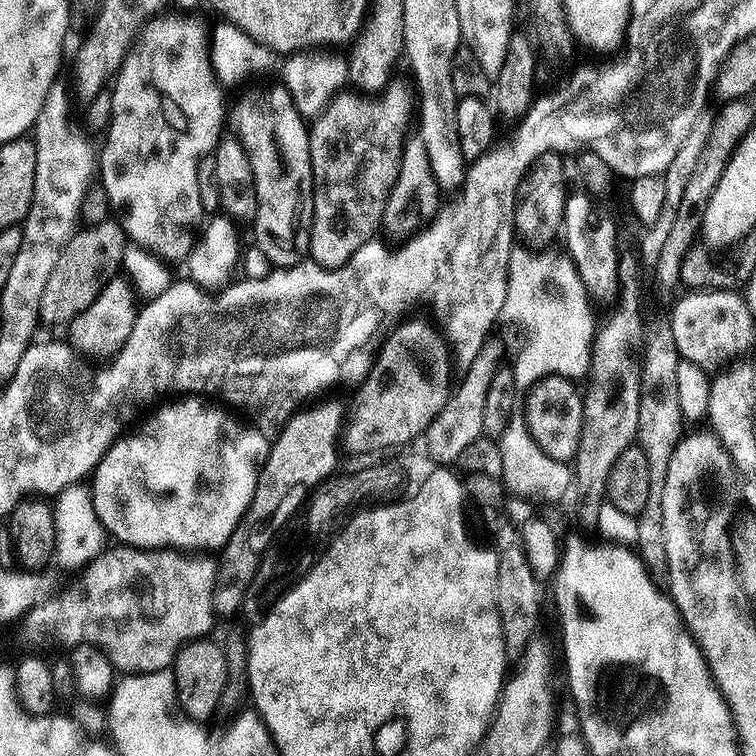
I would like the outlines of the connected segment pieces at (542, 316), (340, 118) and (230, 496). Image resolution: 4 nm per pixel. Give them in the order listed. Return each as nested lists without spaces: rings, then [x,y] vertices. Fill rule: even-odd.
[[[516,246],[510,254],[506,302],[500,315],[505,321],[508,319],[510,323],[517,324],[524,335],[524,345],[516,356],[516,364],[511,365],[517,389],[520,390],[527,390],[549,376],[583,377],[588,371],[588,363],[592,361],[592,337],[595,336],[598,327],[597,317],[592,317],[593,301],[567,251],[552,251]]]
[[[399,78],[393,79],[375,98],[359,91],[341,90],[308,129],[312,167],[311,263],[323,268],[341,268],[357,250],[381,231],[390,190],[398,178],[400,155],[409,135],[408,115],[414,112],[414,92]]]
[[[204,398],[165,403],[133,436],[121,435],[101,458],[90,477],[90,491],[94,510],[113,541],[149,550],[212,554],[234,534],[254,498],[258,469],[268,457],[270,440],[254,426],[239,424],[231,411],[215,406],[220,407]]]

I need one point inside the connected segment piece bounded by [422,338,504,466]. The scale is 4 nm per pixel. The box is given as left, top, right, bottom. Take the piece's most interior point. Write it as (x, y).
(460, 422)

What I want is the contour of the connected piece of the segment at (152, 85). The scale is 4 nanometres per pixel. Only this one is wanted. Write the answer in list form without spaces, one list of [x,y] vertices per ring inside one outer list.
[[[161,14],[144,25],[114,77],[112,120],[103,137],[104,149],[98,152],[98,180],[106,190],[115,219],[131,243],[165,262],[184,262],[196,244],[206,216],[202,198],[198,198],[198,166],[200,159],[209,155],[222,139],[226,128],[226,92],[212,72],[209,29],[204,29],[195,15],[168,15]]]

